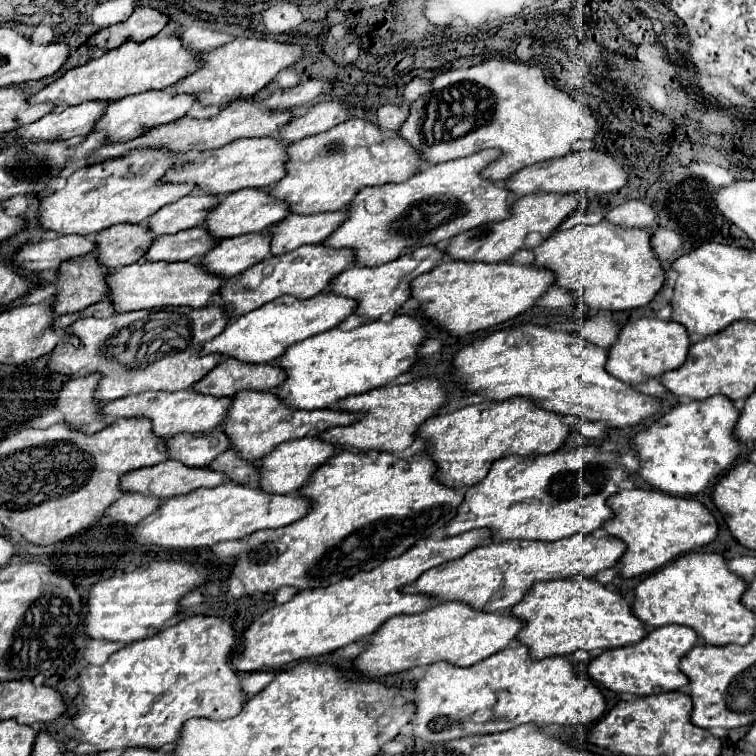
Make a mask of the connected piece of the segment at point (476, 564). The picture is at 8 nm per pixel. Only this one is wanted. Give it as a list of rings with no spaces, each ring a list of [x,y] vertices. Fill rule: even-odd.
[[[573,534],[555,542],[533,542],[533,540],[507,540],[491,542],[487,546],[473,548],[465,556],[445,562],[437,568],[427,570],[413,584],[403,586],[403,592],[425,594],[437,602],[463,600],[471,608],[481,612],[505,612],[515,606],[525,592],[541,580],[561,580],[575,574],[587,578],[595,576],[599,570],[613,568],[617,558],[625,552],[625,544],[613,536],[595,534]]]

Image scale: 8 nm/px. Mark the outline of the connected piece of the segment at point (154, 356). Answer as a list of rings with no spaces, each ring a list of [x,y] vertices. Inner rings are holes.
[[[221,306],[151,308],[113,314],[103,320],[75,320],[67,336],[51,352],[47,368],[63,376],[99,372],[103,378],[99,380],[93,394],[93,398],[99,402],[111,402],[149,390],[187,390],[221,362],[221,356],[201,356],[199,352],[203,344],[215,338],[227,324],[229,320],[225,320],[225,310]]]

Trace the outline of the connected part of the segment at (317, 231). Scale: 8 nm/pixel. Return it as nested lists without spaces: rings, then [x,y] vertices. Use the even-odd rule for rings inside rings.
[[[345,210],[325,212],[317,216],[293,216],[287,214],[279,224],[269,228],[271,234],[271,256],[281,256],[305,244],[323,242],[341,222]]]

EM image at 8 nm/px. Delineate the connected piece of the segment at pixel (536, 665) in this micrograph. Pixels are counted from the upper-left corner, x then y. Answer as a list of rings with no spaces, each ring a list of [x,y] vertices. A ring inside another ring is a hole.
[[[521,644],[509,646],[467,668],[455,668],[447,662],[435,662],[427,668],[425,676],[417,680],[413,690],[415,690],[415,700],[413,700],[415,718],[409,722],[413,726],[413,738],[423,738],[429,742],[449,742],[471,734],[493,734],[521,724],[535,724],[537,728],[549,724],[561,724],[561,726],[593,724],[605,714],[603,694],[593,682],[585,680],[571,662],[567,662],[563,656],[553,656],[533,662],[529,658],[529,650]]]

